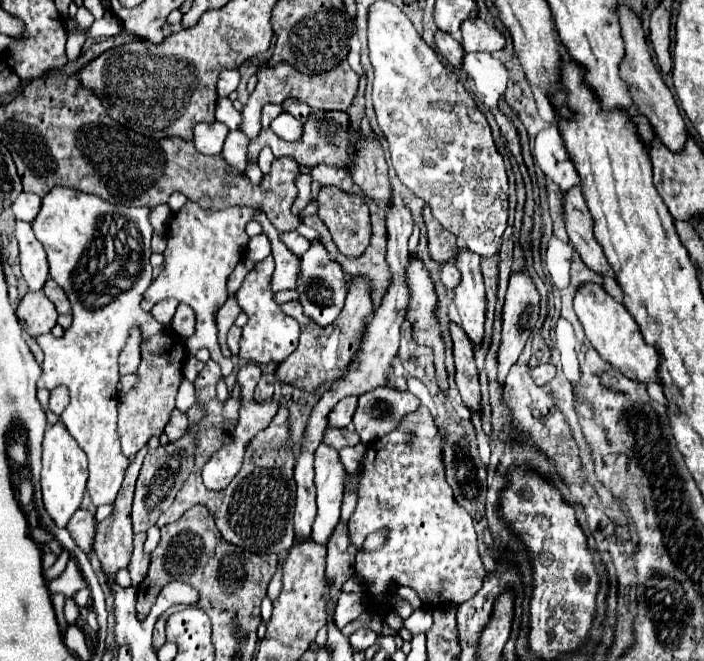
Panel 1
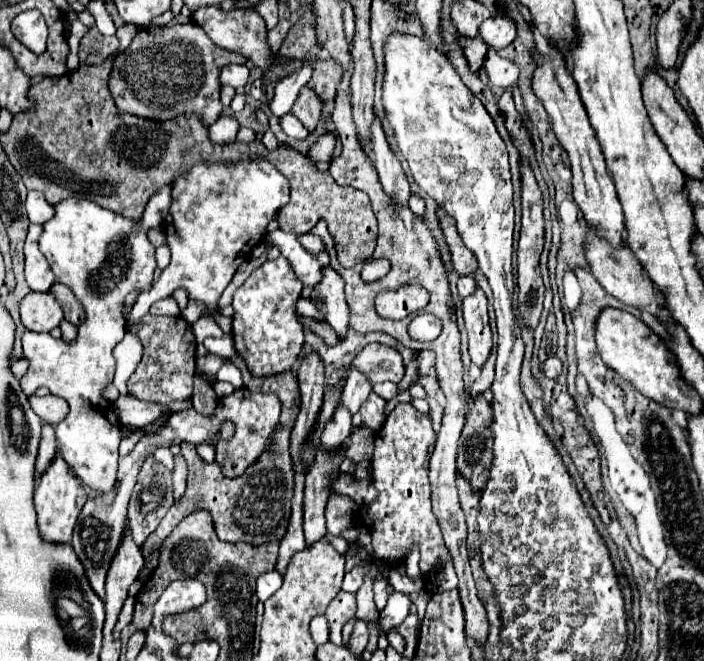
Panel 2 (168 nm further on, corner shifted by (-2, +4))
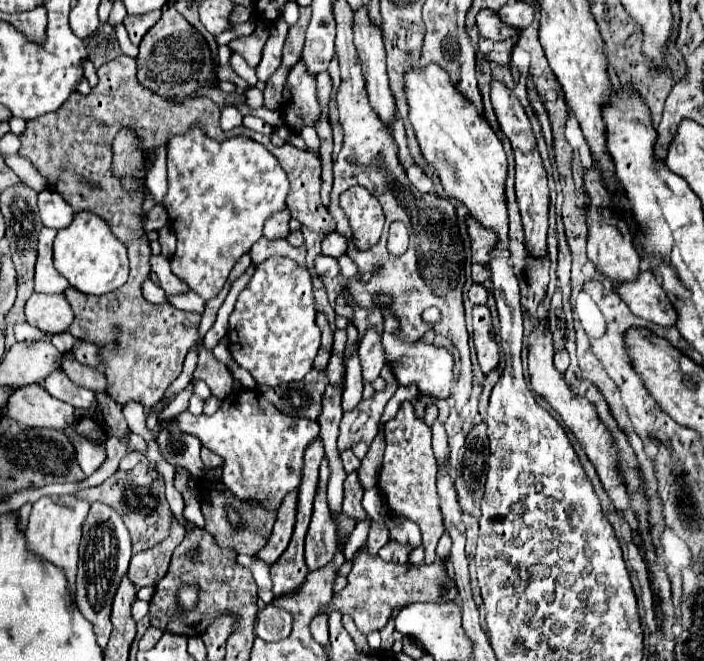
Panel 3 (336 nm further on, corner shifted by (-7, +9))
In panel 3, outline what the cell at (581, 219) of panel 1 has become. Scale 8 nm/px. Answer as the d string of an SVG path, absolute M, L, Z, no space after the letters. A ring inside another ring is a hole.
M641 271L637 281L625 281L625 285L617 285L617 295L637 317L657 325L675 325L677 313L653 273Z

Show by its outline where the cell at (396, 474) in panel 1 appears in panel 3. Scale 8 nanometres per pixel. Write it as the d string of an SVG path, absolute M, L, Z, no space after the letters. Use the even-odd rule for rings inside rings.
M403 401L395 419L385 423L385 455L379 473L379 489L387 499L387 507L417 523L421 527L423 545L425 545L425 563L435 561L435 547L443 535L443 521L439 511L439 497L435 489L435 473L437 461L431 449L431 429L429 425L415 417L415 407L411 401Z

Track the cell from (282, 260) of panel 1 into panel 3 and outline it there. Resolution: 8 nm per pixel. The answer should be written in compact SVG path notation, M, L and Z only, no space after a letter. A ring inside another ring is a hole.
M317 255L315 257L315 273L321 277L337 277L339 275L337 261L327 255Z

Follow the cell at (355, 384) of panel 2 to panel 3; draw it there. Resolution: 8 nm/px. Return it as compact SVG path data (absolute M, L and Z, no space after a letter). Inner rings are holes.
M369 329L359 343L359 361L363 369L363 383L373 383L385 365L381 337L373 329Z

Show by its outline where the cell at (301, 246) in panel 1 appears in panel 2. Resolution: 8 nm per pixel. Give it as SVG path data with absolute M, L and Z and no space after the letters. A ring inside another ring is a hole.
M310 232L300 236L300 244L302 244L310 254L320 254L320 252L324 250L324 242L322 242L318 236L310 234Z

